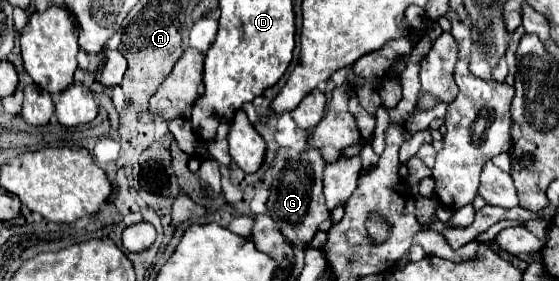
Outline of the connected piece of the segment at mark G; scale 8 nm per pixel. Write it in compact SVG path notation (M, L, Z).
M305 148L295 160L287 160L283 168L279 170L279 174L273 178L267 208L269 208L269 216L283 230L289 242L303 240L307 244L315 236L317 226L331 216L325 206L325 196L323 196L325 166L327 162L323 160L317 148Z

